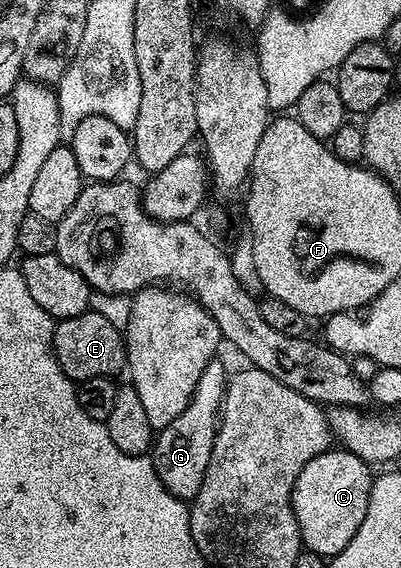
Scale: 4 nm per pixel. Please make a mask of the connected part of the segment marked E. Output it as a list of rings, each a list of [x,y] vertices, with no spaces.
[[[87,310],[84,314],[76,314],[76,318],[64,318],[55,323],[54,356],[60,362],[60,370],[64,370],[66,377],[72,381],[81,382],[101,376],[114,378],[118,371],[126,368],[126,342],[119,328],[108,322],[103,314]]]

